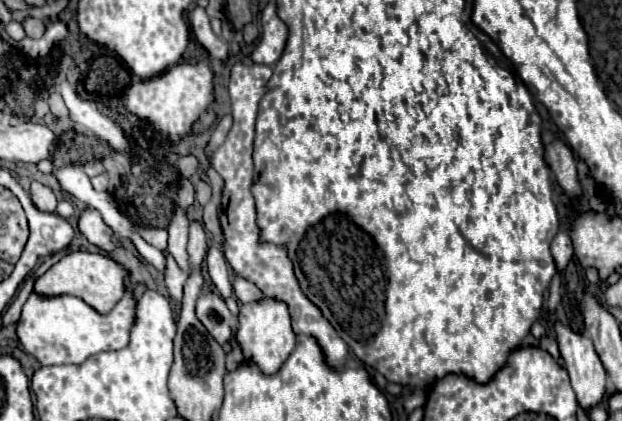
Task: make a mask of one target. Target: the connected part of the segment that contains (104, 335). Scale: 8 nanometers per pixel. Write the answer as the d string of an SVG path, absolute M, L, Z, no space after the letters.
M125 283L123 299L105 315L89 307L79 297L61 295L55 299L45 299L31 293L17 323L17 337L23 343L25 351L31 353L41 365L81 363L95 353L123 349L129 345L129 333L135 325L135 307L137 301L133 297L131 283Z

